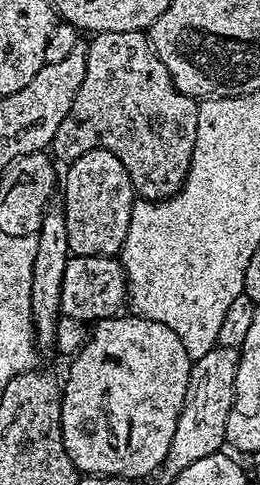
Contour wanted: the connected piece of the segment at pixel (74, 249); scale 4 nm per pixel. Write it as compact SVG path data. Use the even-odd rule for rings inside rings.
M89 150L64 170L64 190L66 186L66 223L68 224L68 248L76 257L115 257L121 255L122 245L128 236L128 224L132 220L132 208L136 201L134 185L120 160L107 150Z

